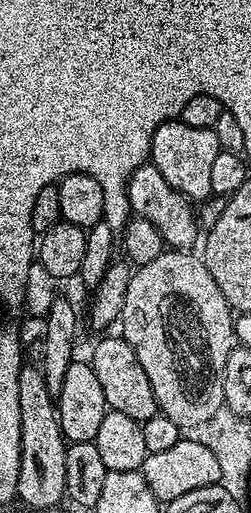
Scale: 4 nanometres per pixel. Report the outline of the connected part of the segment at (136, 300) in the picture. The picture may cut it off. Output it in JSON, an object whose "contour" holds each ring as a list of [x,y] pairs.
{"contour":[[[165,248],[150,263],[138,265],[130,276],[127,296],[124,297],[123,310],[119,319],[120,337],[124,338],[127,344],[131,344],[135,356],[139,356],[139,364],[143,364],[143,372],[147,372],[147,380],[151,380],[151,392],[155,392],[158,411],[166,414],[171,420],[175,420],[175,424],[182,428],[197,427],[222,413],[225,406],[223,368],[227,368],[227,356],[231,356],[235,345],[235,311],[224,299],[223,292],[219,290],[214,277],[211,276],[211,272],[205,266],[203,258],[196,253],[195,255],[189,253],[193,252],[185,248]]]}

